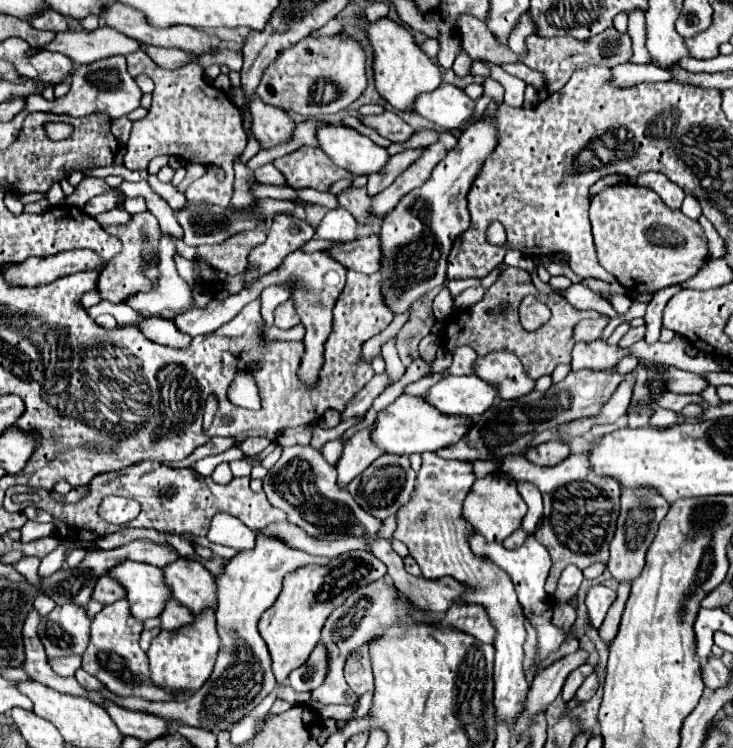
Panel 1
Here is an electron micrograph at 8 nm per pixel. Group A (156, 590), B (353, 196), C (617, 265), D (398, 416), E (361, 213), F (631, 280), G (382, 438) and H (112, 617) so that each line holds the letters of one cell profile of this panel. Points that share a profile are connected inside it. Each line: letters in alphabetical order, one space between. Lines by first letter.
A
B E
C F
D G
H

